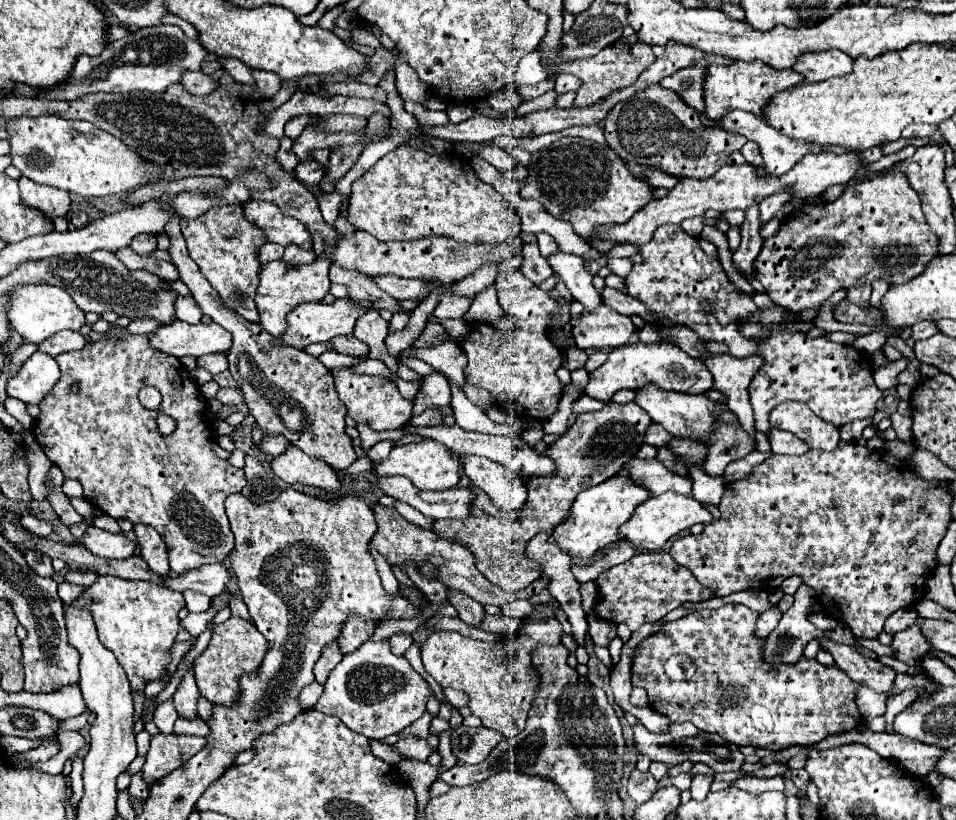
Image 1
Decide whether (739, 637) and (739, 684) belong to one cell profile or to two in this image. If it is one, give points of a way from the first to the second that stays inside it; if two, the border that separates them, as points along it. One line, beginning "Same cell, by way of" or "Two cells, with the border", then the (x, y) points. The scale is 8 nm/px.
Same cell, by way of (735, 667)

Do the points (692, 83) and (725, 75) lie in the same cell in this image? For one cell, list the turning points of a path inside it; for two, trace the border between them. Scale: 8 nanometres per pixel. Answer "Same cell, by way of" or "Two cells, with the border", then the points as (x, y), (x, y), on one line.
Two cells, with the border (705, 113), (706, 105), (705, 103), (703, 103), (703, 85), (706, 81), (707, 67)

